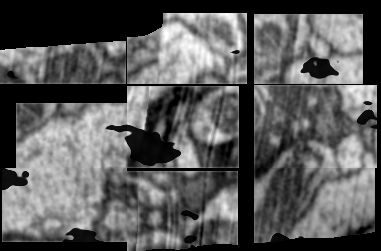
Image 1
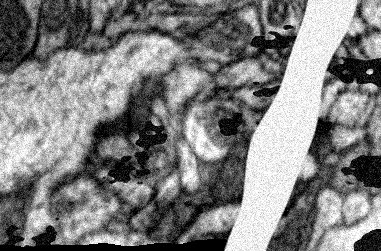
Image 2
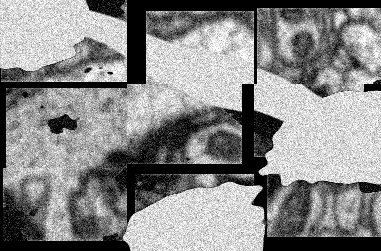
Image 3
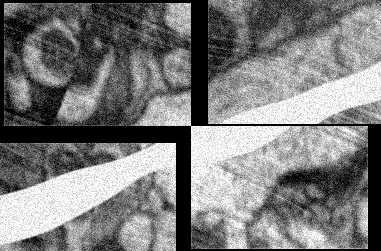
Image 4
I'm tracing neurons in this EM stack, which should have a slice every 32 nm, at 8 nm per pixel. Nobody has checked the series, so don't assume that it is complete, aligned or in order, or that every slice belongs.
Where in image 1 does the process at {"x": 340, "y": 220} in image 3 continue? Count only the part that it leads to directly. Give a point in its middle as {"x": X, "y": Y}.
{"x": 350, "y": 149}

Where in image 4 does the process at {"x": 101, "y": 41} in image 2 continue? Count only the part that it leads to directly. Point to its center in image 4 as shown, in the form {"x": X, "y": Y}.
{"x": 315, "y": 20}

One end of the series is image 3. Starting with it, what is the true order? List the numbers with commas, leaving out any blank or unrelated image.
3, 4, 1, 2

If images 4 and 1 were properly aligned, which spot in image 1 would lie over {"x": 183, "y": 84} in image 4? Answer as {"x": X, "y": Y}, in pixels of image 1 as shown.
{"x": 353, "y": 168}

